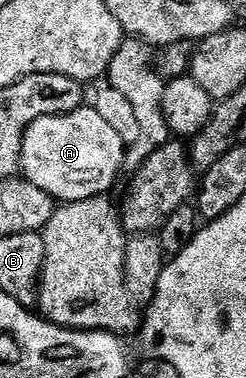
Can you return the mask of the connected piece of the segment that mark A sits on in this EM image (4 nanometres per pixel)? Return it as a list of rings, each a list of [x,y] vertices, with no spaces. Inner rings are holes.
[[[84,107],[32,123],[23,133],[19,167],[22,180],[41,187],[56,202],[66,203],[110,194],[119,172],[124,172],[126,159],[121,135],[97,115],[94,107]]]

